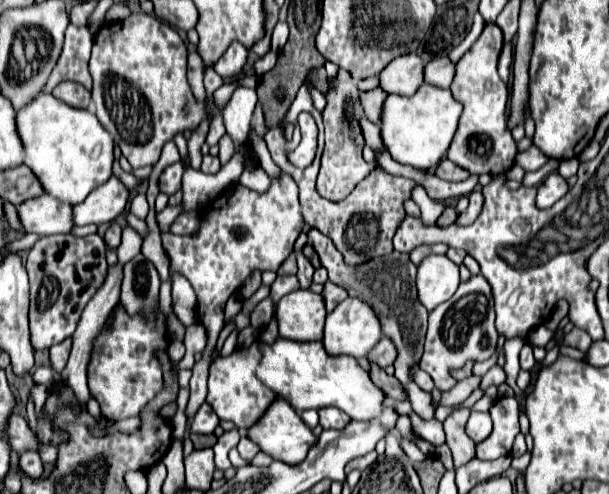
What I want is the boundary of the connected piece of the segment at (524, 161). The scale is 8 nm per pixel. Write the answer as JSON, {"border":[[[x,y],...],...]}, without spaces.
{"border":[[[535,145],[523,152],[519,152],[515,158],[515,164],[521,166],[526,172],[535,171],[541,168],[548,161],[546,157]]]}

